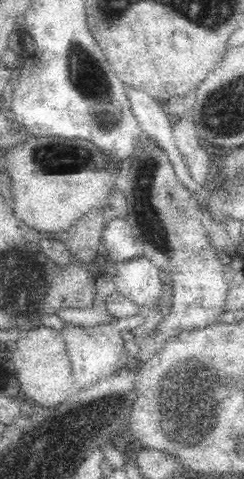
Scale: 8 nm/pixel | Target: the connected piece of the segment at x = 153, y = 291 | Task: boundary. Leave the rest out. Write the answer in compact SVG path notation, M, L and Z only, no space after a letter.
M145 256L117 265L115 285L124 296L150 312L160 306L163 297L161 271Z

